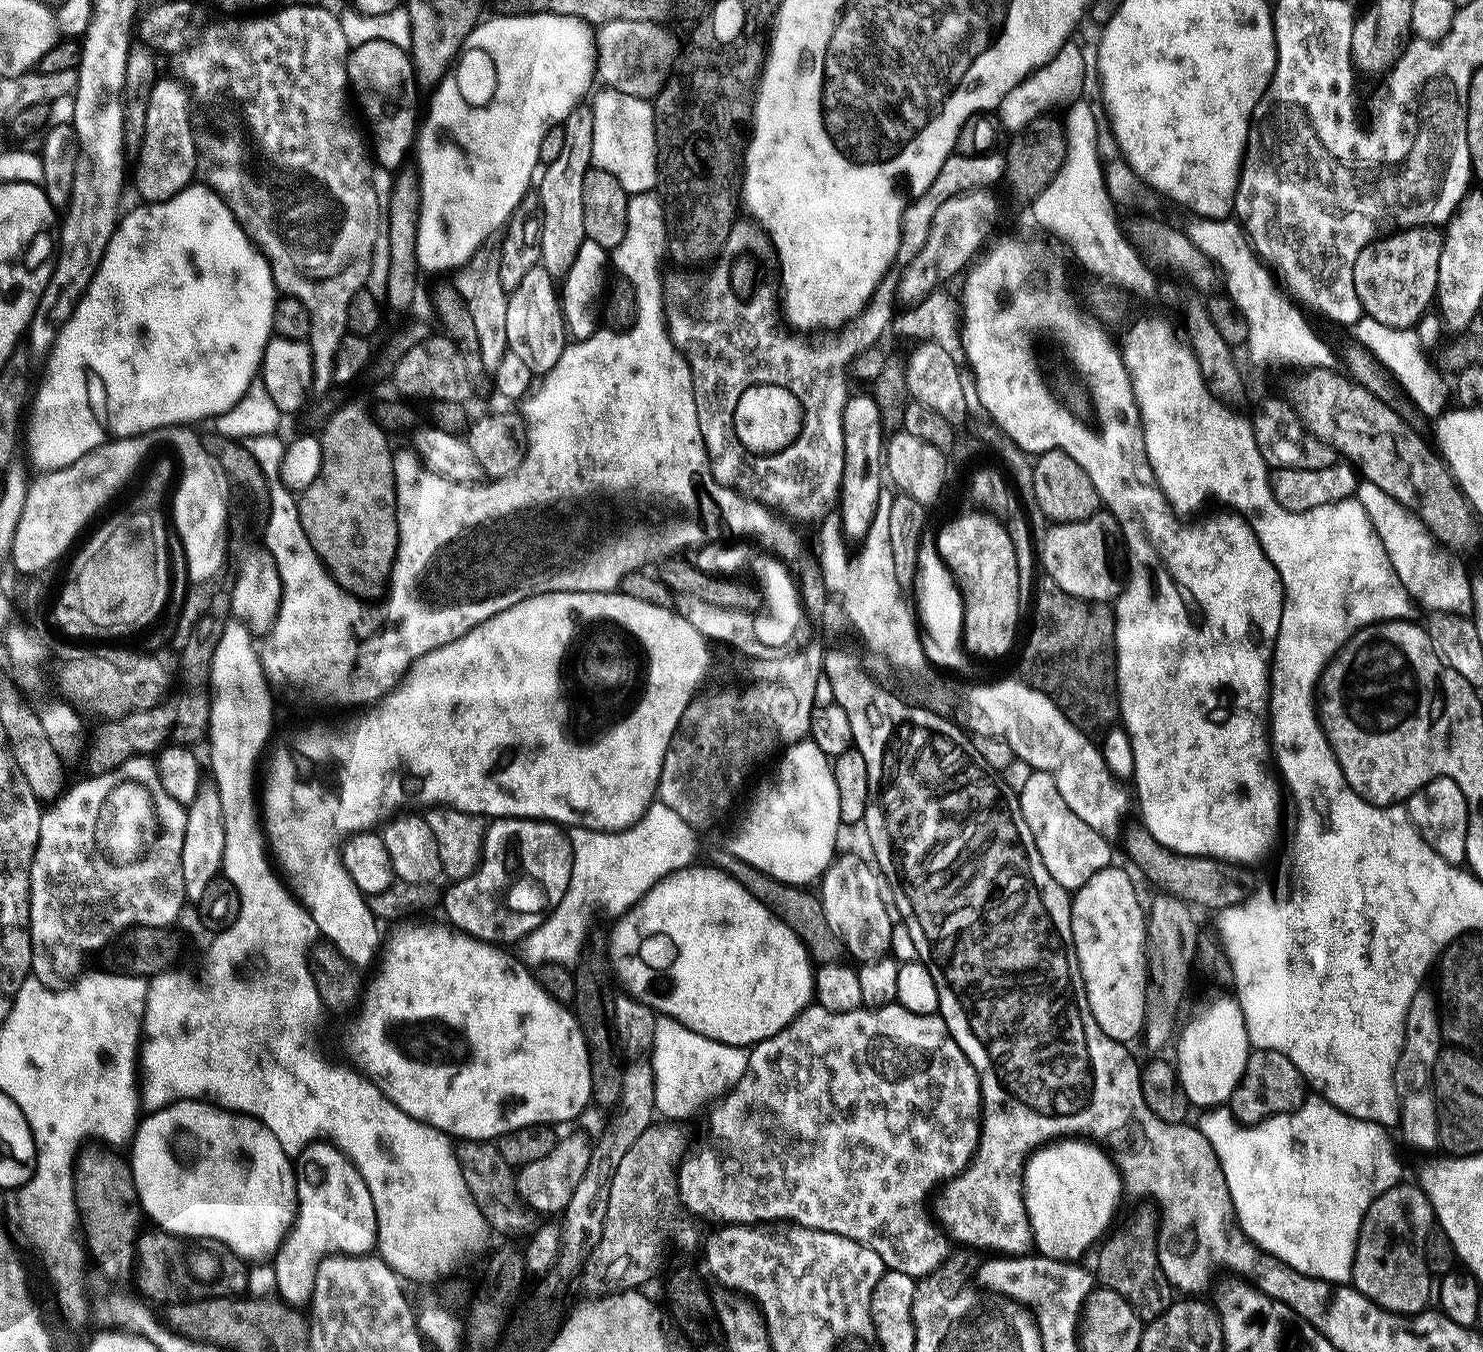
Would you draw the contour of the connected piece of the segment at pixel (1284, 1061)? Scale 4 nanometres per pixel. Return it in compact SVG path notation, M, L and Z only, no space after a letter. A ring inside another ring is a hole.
M1257 1048L1249 1051L1246 1070L1230 1101L1230 1111L1241 1124L1257 1124L1260 1120L1298 1110L1306 1099L1304 1088L1304 1075L1298 1066L1294 1066L1294 1062L1290 1062L1290 1058L1286 1058L1286 1054L1269 1048ZM1256 1086L1260 1086L1260 1090L1256 1090Z

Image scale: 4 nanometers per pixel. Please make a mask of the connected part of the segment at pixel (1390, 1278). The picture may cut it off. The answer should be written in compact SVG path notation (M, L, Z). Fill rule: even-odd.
M1401 1182L1386 1190L1366 1210L1352 1255L1351 1287L1397 1316L1413 1317L1429 1307L1434 1277L1426 1266L1426 1238L1434 1231L1434 1209L1423 1187Z

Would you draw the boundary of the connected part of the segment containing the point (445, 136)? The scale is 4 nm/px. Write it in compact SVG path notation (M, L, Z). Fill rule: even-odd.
M496 14L493 20L477 23L473 31L466 37L463 48L450 67L441 78L440 83L431 93L432 101L428 104L428 117L423 117L418 128L418 135L414 145L414 157L416 156L416 168L418 173L418 185L420 188L420 220L416 223L416 262L421 269L428 272L448 272L459 270L479 248L489 243L488 239L495 234L499 228L507 225L508 219L513 212L521 207L524 195L528 187L533 187L532 171L540 164L538 146L542 146L542 134L554 126L563 125L564 120L574 110L588 87L592 84L592 71L597 71L594 61L594 48L584 41L583 32L585 25L572 16L555 16L554 14L534 14L533 16L506 16Z

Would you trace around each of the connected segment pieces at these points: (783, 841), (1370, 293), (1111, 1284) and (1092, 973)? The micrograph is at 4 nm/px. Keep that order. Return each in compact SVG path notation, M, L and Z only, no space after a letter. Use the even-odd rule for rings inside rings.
M811 738L797 739L783 752L776 773L761 782L760 800L749 802L748 813L741 818L726 849L775 880L808 886L811 880L823 877L838 852L836 835L842 831L838 786L834 786L832 760Z
M1417 226L1392 231L1396 232L1390 233L1389 236L1382 237L1383 235L1381 235L1379 238L1373 239L1372 243L1365 246L1358 254L1358 258L1354 262L1354 290L1358 294L1358 302L1364 307L1364 316L1367 317L1367 319L1382 322L1382 326L1412 330L1419 325L1420 320L1423 319L1429 309L1431 309L1428 307L1433 307L1436 298L1436 283L1438 282L1438 258L1442 258L1445 233L1436 226Z
M1144 1203L1148 1204L1142 1205L1133 1214L1132 1221L1121 1232L1113 1231L1099 1245L1095 1253L1094 1272L1103 1287L1114 1290L1114 1294L1122 1294L1122 1298L1126 1298L1126 1302L1136 1311L1141 1321L1147 1322L1158 1319L1174 1303L1174 1289L1159 1262L1162 1247L1158 1239L1162 1228L1161 1213L1155 1203Z
M1116 867L1098 870L1098 874L1075 889L1071 897L1072 941L1094 1022L1112 1040L1129 1042L1146 1028L1146 908L1140 905L1140 896L1131 878Z

